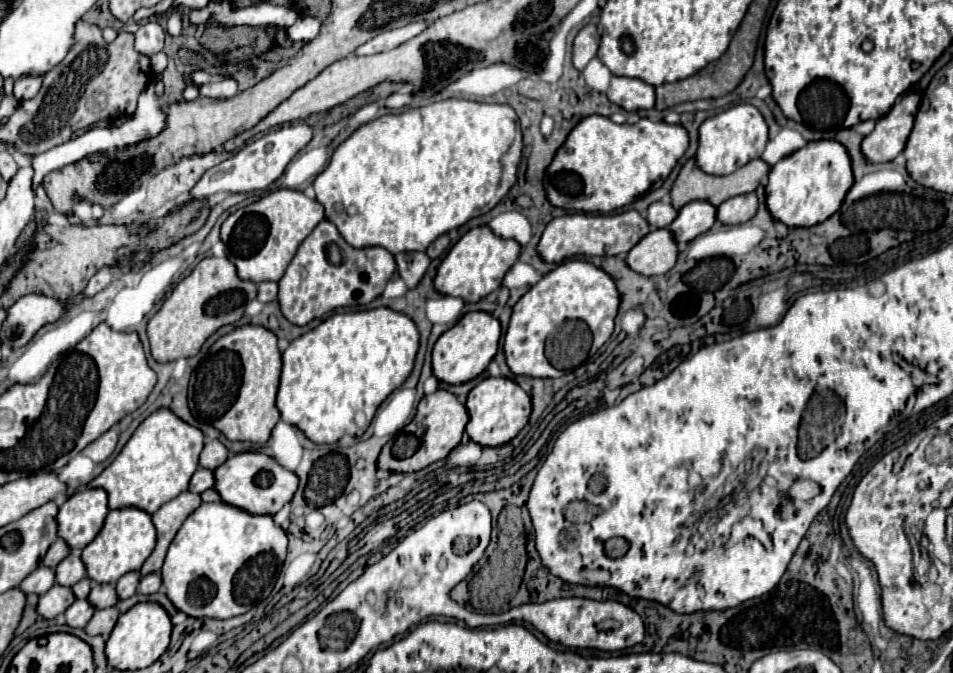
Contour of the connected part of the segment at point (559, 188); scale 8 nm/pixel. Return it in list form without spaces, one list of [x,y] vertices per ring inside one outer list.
[[[589,115],[573,127],[573,131],[567,135],[565,143],[559,147],[551,165],[545,171],[543,187],[547,193],[547,201],[553,207],[587,211],[587,213],[615,211],[619,207],[629,205],[637,197],[645,195],[659,183],[663,183],[663,179],[669,177],[671,169],[687,151],[687,147],[689,147],[689,137],[681,125],[667,125],[663,121],[649,121],[649,119],[641,119],[635,125],[629,123],[617,125],[609,117]]]

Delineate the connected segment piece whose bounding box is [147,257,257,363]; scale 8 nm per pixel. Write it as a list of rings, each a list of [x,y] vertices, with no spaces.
[[[205,257],[189,277],[177,283],[161,309],[147,323],[151,357],[159,363],[169,363],[181,357],[199,353],[205,339],[223,325],[241,319],[247,303],[257,297],[257,285],[237,277],[235,265],[227,257]]]

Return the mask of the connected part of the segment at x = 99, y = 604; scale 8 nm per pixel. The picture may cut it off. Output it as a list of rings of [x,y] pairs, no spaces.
[[[93,583],[87,601],[89,601],[95,609],[107,609],[107,607],[113,607],[113,605],[117,605],[115,587],[109,585],[109,583],[103,583],[103,585]]]

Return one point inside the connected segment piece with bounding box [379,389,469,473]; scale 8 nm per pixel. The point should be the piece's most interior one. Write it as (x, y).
(433, 432)

